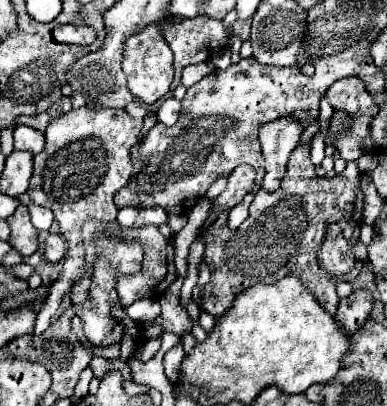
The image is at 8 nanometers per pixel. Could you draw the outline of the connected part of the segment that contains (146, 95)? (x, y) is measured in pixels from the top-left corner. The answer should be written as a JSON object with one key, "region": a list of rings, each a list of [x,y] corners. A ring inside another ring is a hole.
{"region":[[[151,24],[139,34],[133,34],[125,42],[125,58],[123,58],[123,72],[127,76],[127,86],[133,96],[143,100],[145,104],[153,104],[170,90],[174,78],[173,53],[165,44],[159,26]]]}

